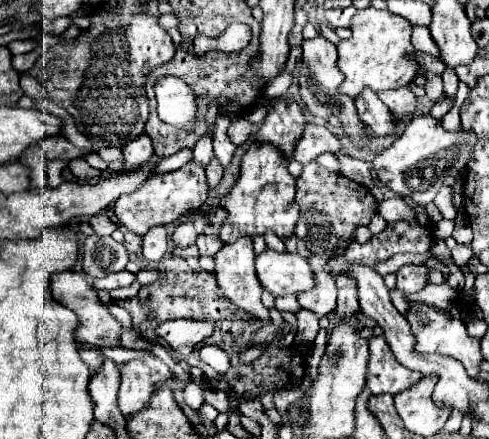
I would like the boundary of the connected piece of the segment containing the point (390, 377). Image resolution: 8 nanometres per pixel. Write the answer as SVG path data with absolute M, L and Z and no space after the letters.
M370 337L368 345L370 345L370 361L366 379L374 395L402 393L424 377L420 371L412 371L400 365L390 345L384 341L384 337Z

